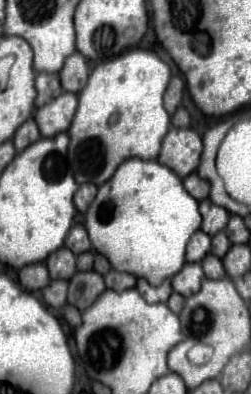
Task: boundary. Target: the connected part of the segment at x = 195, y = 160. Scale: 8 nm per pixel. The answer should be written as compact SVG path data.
M171 128L163 140L159 162L171 166L181 178L197 170L203 154L203 142L199 134L191 128Z

